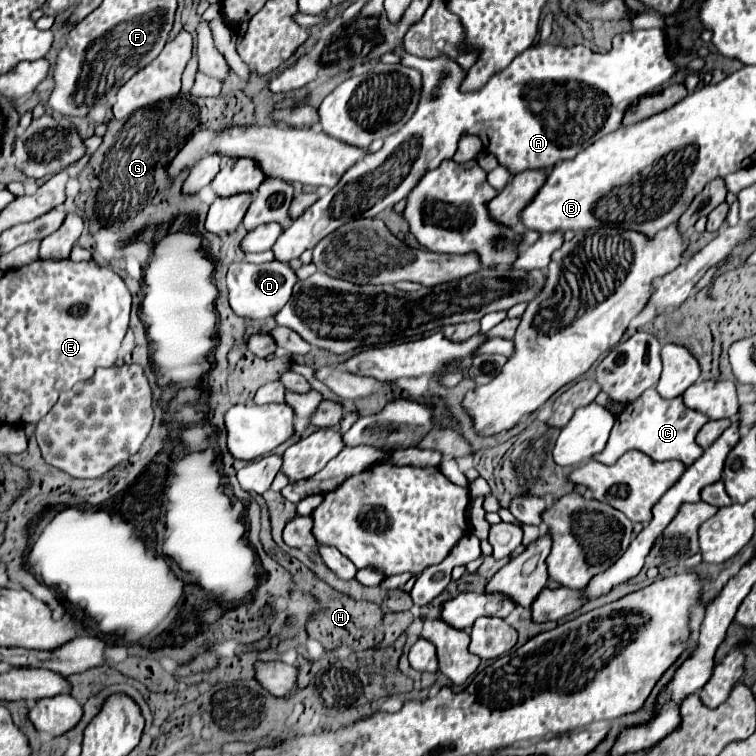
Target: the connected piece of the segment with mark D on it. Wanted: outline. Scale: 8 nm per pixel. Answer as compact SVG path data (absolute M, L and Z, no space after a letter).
M270 261L262 265L252 263L232 263L228 269L228 291L230 291L230 307L236 315L246 319L266 319L276 315L292 297L292 287L296 285L298 275L296 271L284 261Z

